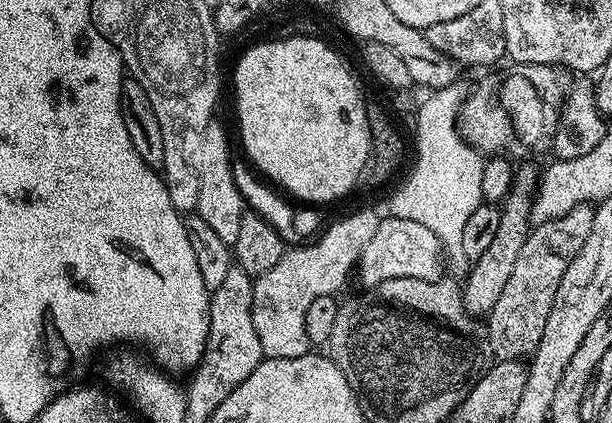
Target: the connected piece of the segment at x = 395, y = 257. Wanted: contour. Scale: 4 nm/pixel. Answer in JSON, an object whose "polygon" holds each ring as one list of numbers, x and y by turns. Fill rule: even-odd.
{"polygon":[[394,216,380,217,377,224,377,232,373,232,373,236,369,240,369,244,365,244,365,248,359,257,357,267,357,278,364,283,364,287,370,288,379,286,385,280,390,278,417,278,419,280,435,280,440,277,439,258,441,262,441,243,438,236,433,232,429,232,429,228,425,228,421,224,417,224,414,220,405,220,404,218,396,218]]}

